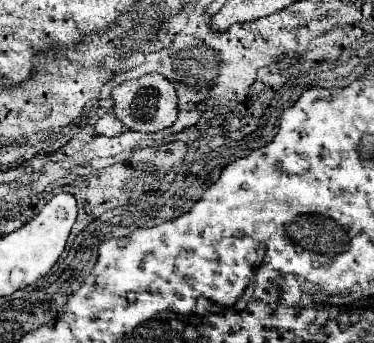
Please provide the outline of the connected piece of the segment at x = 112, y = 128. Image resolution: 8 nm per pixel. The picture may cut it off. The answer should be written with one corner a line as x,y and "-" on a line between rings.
104,114
96,122
96,134
102,134
102,136
120,136
122,132
124,132
124,124
114,114

